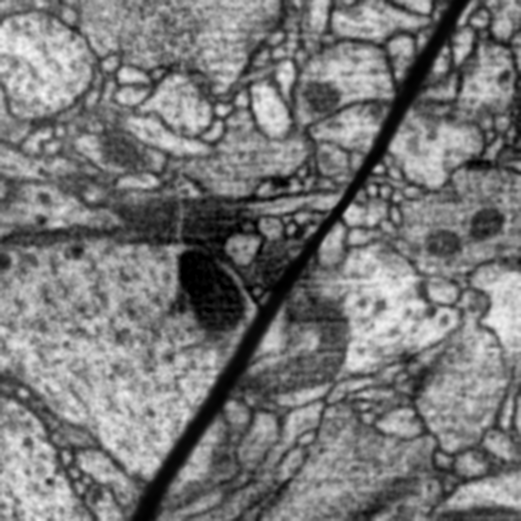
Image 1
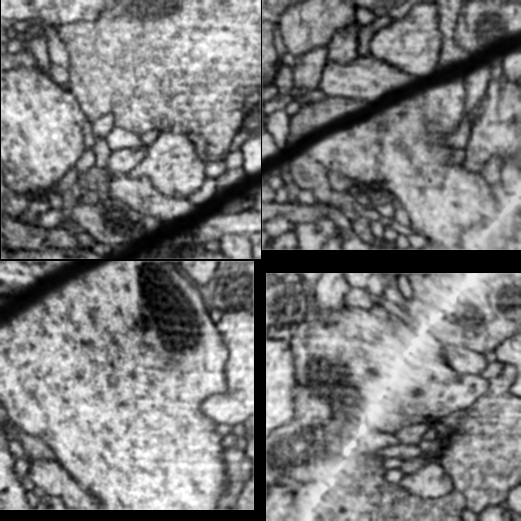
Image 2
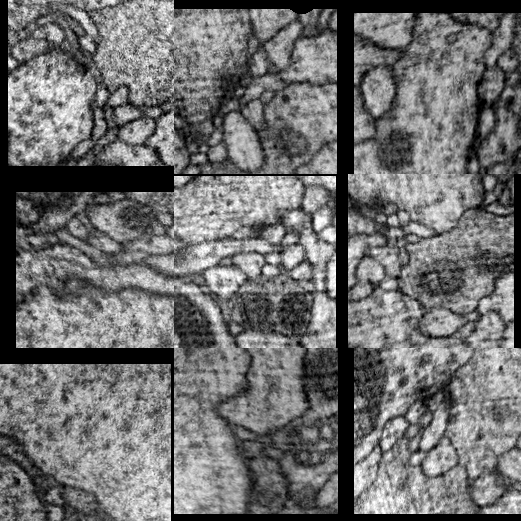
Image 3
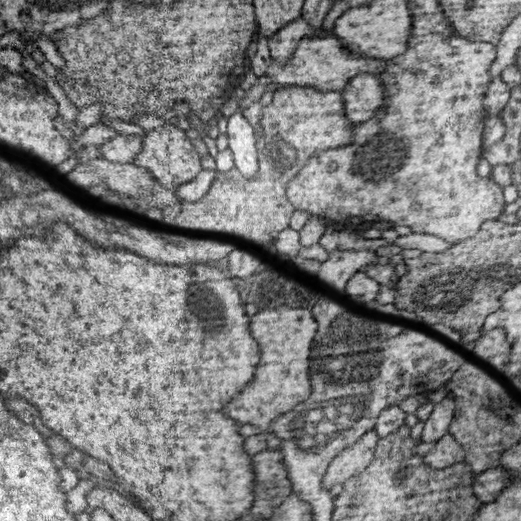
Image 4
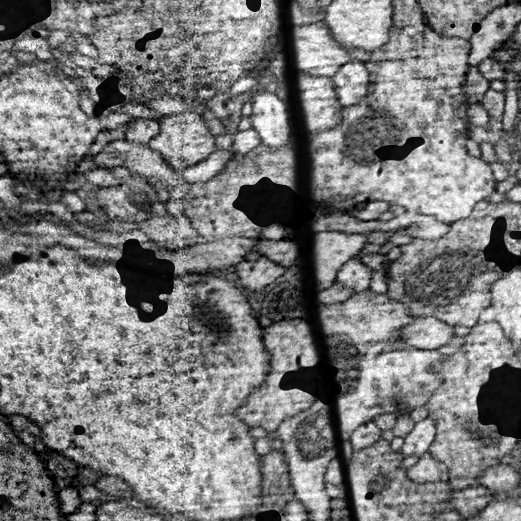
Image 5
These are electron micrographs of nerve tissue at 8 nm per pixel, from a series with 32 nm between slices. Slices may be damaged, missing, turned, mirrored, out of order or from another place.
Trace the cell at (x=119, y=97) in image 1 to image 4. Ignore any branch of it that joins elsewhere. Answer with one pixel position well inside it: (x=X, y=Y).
(x=124, y=147)

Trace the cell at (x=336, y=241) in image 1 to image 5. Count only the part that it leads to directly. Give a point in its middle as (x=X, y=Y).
(x=328, y=251)

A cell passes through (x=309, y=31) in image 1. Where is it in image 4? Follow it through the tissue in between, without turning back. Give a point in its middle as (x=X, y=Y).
(x=282, y=46)

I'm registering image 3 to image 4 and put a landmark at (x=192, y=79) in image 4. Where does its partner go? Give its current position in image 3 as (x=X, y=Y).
(x=190, y=80)

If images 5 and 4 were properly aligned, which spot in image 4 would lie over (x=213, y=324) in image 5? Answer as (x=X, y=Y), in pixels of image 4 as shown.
(x=205, y=313)

